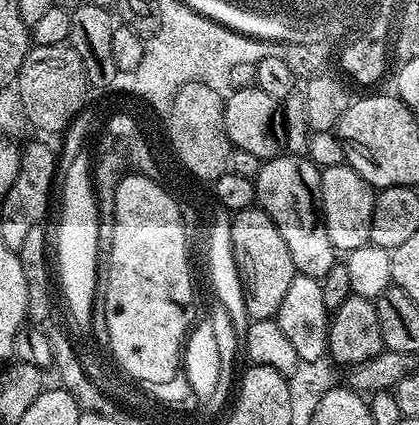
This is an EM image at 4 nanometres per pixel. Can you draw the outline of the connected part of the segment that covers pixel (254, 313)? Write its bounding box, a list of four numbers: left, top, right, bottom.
[230,205,296,321]

